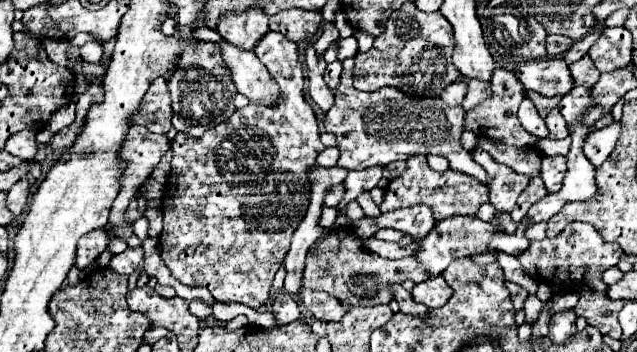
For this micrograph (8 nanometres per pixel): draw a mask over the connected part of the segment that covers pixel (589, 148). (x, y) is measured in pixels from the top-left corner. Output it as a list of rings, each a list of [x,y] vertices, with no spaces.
[[[620,122],[610,124],[608,128],[602,130],[592,130],[584,142],[584,154],[586,158],[598,168],[602,166],[602,162],[610,156],[610,152],[614,150],[616,142],[620,136]]]

